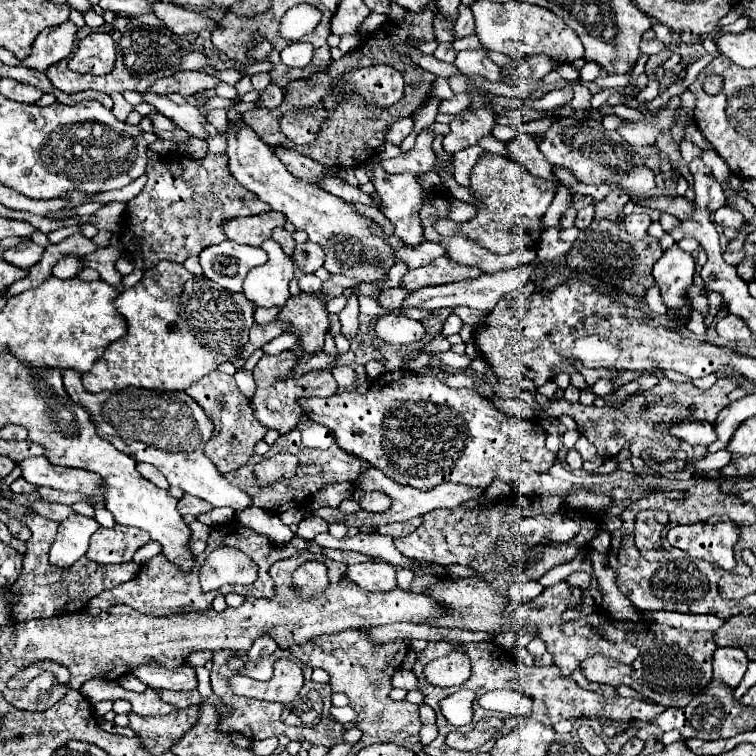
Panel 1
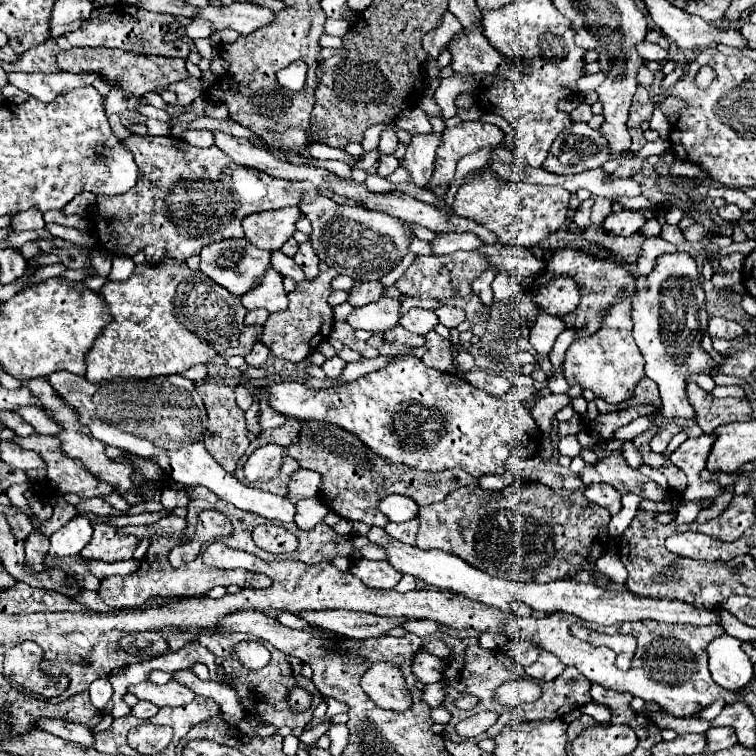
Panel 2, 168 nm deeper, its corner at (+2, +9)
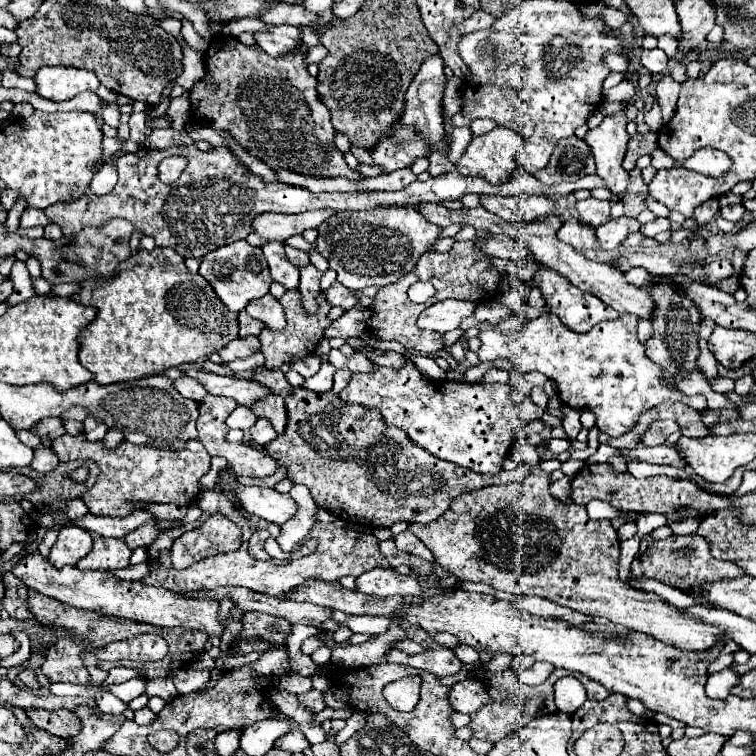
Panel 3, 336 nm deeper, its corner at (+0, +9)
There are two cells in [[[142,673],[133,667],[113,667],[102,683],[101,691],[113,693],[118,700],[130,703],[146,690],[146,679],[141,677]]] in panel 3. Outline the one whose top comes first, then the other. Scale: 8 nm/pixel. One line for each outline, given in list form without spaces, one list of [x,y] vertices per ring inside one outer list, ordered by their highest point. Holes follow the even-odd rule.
[[[113,667],[108,672],[108,677],[105,678],[102,686],[110,685],[110,684],[121,684],[126,681],[130,681],[130,679],[136,679],[137,677],[142,675],[142,671],[139,669],[135,669],[133,667]]]
[[[139,676],[136,679],[130,679],[130,681],[121,684],[101,686],[101,691],[113,693],[118,700],[124,701],[124,703],[130,703],[131,700],[134,700],[145,692],[145,684],[146,679]]]

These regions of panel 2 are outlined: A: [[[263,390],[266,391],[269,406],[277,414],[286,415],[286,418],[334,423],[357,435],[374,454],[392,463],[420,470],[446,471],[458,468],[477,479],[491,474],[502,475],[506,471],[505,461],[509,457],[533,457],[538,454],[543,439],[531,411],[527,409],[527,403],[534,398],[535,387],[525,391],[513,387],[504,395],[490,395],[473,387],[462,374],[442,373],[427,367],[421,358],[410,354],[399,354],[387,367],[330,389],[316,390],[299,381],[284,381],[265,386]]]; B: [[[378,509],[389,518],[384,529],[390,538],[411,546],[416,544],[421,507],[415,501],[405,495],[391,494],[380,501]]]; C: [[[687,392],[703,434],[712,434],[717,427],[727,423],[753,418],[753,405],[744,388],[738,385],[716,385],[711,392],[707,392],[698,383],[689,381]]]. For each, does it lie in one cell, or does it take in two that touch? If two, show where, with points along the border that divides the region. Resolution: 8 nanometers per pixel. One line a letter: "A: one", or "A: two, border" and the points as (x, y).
A: one
B: two, border (417, 518), (403, 521), (389, 522)
C: two, border (711, 392), (715, 397), (746, 397)

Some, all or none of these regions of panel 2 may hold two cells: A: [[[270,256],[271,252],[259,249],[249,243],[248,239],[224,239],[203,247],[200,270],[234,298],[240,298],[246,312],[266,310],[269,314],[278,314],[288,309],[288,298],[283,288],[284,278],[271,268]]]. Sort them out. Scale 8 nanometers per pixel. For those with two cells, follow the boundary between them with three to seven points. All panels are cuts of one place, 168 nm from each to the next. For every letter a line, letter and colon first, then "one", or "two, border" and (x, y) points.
A: two, border (270, 266), (259, 284), (239, 297)

